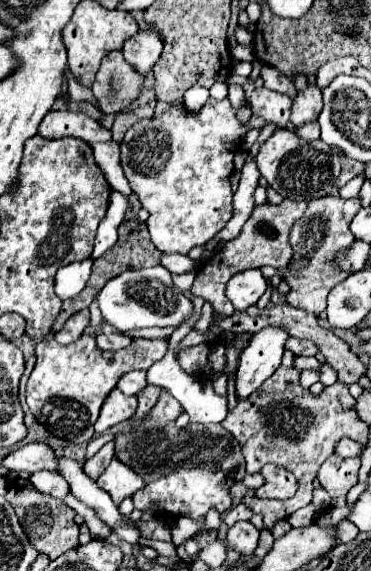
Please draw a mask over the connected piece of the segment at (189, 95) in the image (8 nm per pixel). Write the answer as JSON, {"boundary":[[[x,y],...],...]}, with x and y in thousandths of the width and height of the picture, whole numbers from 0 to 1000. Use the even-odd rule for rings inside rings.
{"boundary":[[[523,149],[512,152],[501,163],[496,163],[496,187],[507,198],[534,198],[555,177],[561,177],[561,156],[555,152],[539,152],[539,149]]]}

